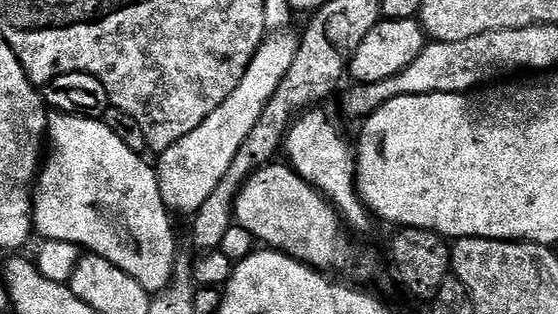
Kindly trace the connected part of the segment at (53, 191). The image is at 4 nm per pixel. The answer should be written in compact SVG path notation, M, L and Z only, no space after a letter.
M54 113L48 121L48 152L44 157L44 168L39 172L36 188L32 193L32 225L39 238L47 241L63 241L72 243L85 250L86 253L94 253L98 257L108 259L120 271L132 275L140 287L144 287L151 295L167 289L170 286L170 277L174 274L174 259L176 248L174 249L174 225L170 222L171 214L168 212L164 199L161 198L161 191L158 187L158 175L153 164L146 162L145 156L133 153L128 147L124 147L124 142L118 136L112 135L112 131L106 126L105 120L93 117L73 117L63 113Z

